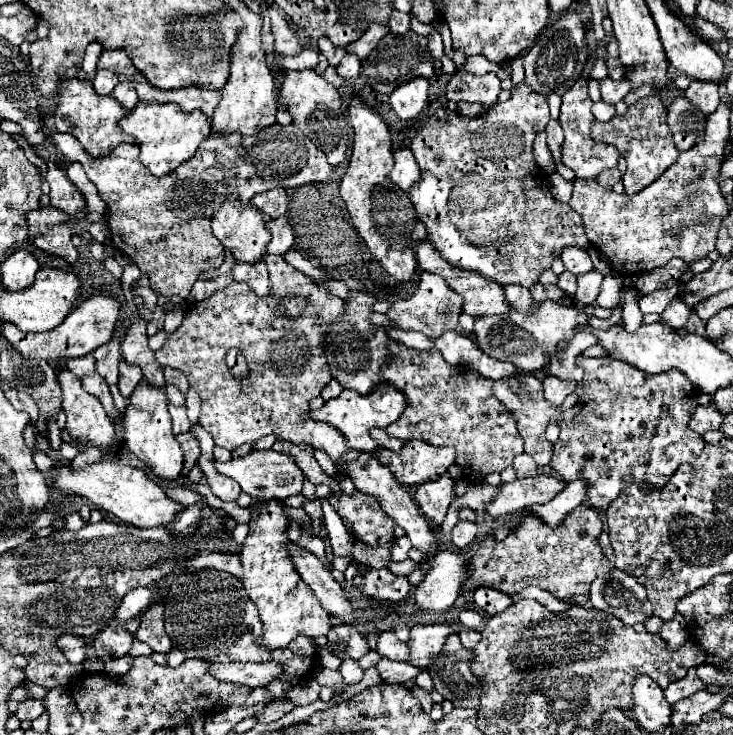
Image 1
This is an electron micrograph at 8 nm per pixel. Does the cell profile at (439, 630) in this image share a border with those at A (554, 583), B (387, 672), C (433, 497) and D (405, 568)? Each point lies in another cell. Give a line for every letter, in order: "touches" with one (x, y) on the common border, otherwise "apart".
A: apart
B: touches (415, 665)
C: apart
D: apart

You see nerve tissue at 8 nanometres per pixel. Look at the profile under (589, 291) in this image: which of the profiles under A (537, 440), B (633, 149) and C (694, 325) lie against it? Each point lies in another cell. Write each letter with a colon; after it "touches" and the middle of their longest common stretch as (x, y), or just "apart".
A: apart
B: apart
C: apart

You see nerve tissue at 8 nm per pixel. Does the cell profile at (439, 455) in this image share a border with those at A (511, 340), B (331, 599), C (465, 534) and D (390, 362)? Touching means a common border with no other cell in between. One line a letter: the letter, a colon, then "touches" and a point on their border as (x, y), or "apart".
A: apart
B: apart
C: apart
D: touches (444, 446)

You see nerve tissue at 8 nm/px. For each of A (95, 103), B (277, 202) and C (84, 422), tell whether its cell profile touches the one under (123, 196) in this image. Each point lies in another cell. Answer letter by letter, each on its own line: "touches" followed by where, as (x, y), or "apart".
A: touches (84, 148)
B: touches (267, 189)
C: apart

